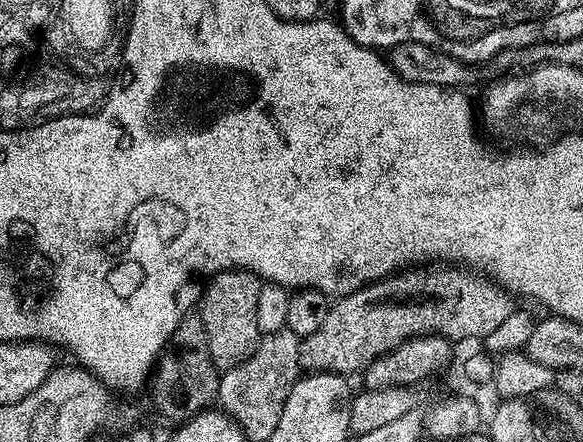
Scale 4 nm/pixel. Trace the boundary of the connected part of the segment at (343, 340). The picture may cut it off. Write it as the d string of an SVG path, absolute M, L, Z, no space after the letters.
M466 266L407 269L336 298L317 333L300 338L299 366L307 373L334 371L347 377L350 371L362 373L377 357L418 335L440 335L452 341L489 337L516 310L516 300L504 287Z

